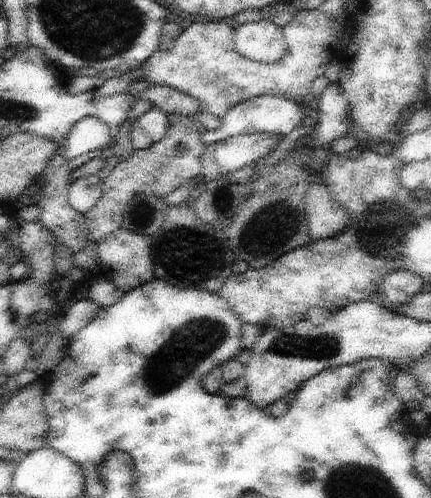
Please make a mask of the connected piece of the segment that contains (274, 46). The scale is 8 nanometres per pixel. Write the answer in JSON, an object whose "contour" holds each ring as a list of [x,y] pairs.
{"contour":[[[265,19],[237,25],[234,45],[244,57],[267,64],[280,61],[288,53],[282,29]]]}

